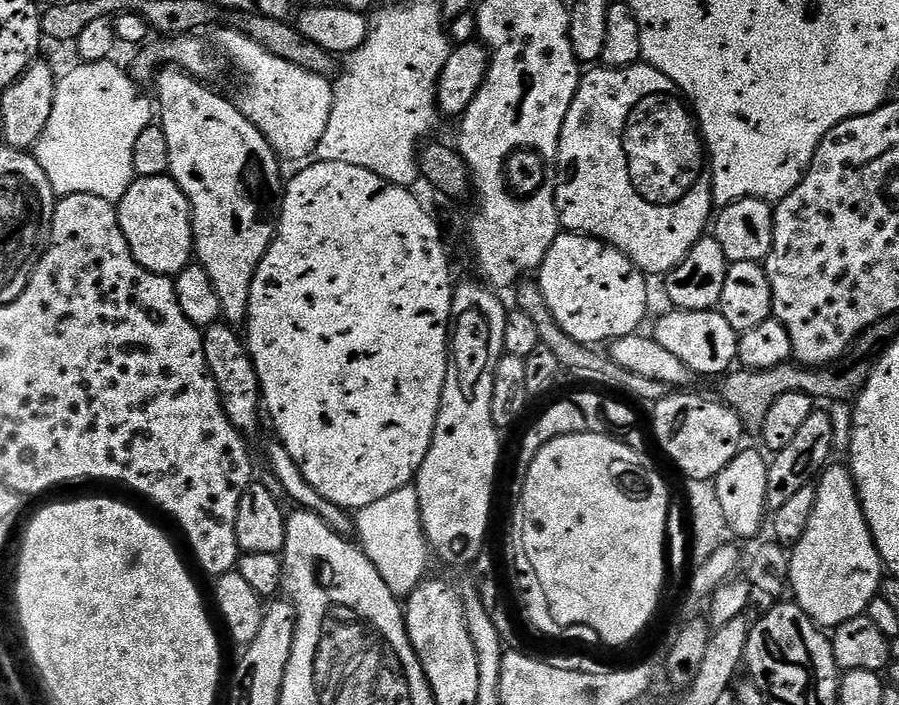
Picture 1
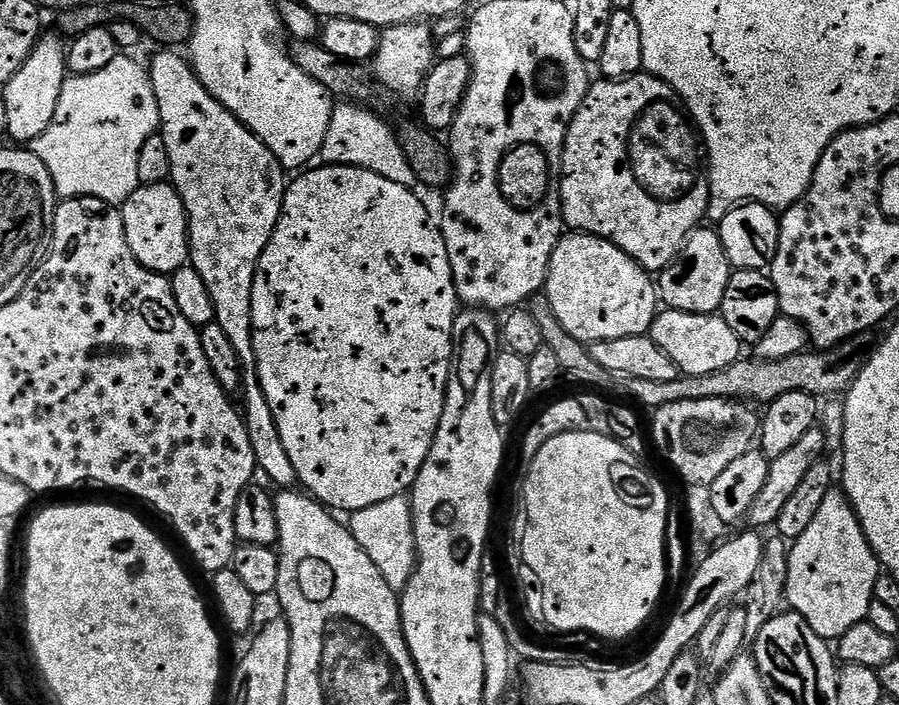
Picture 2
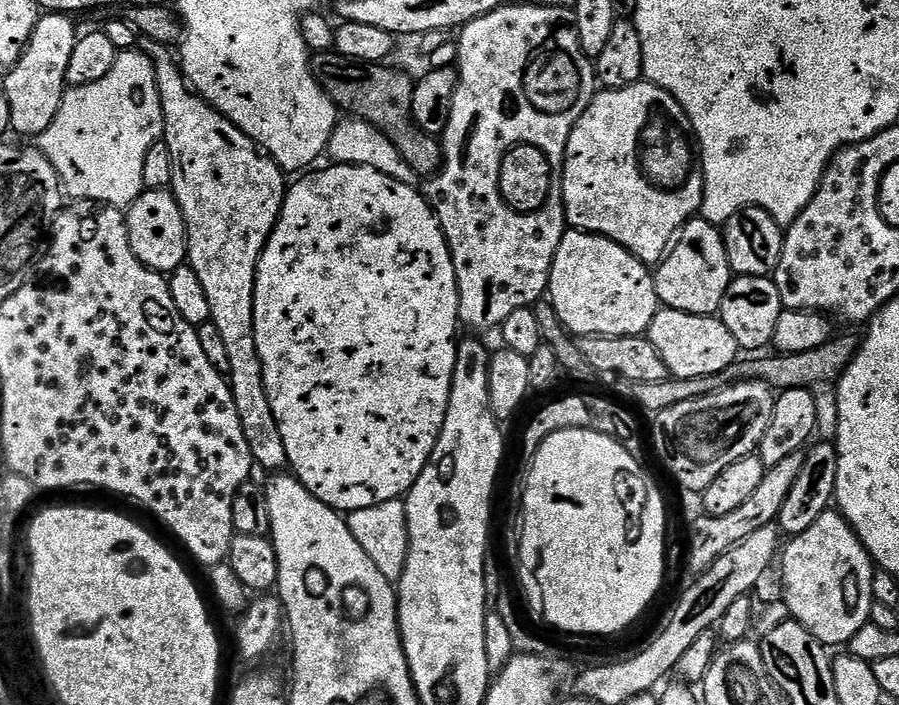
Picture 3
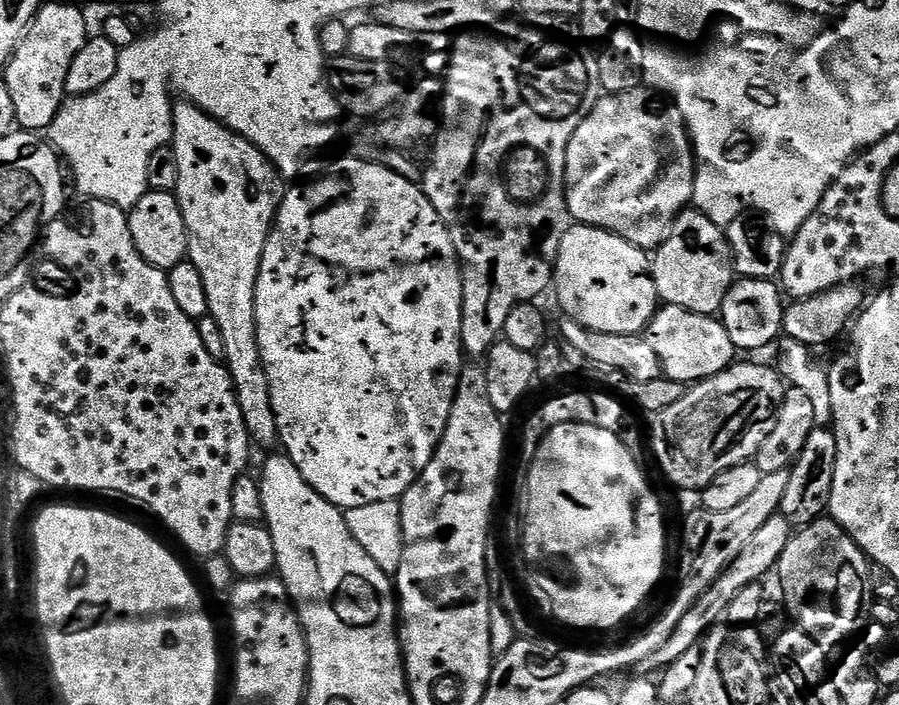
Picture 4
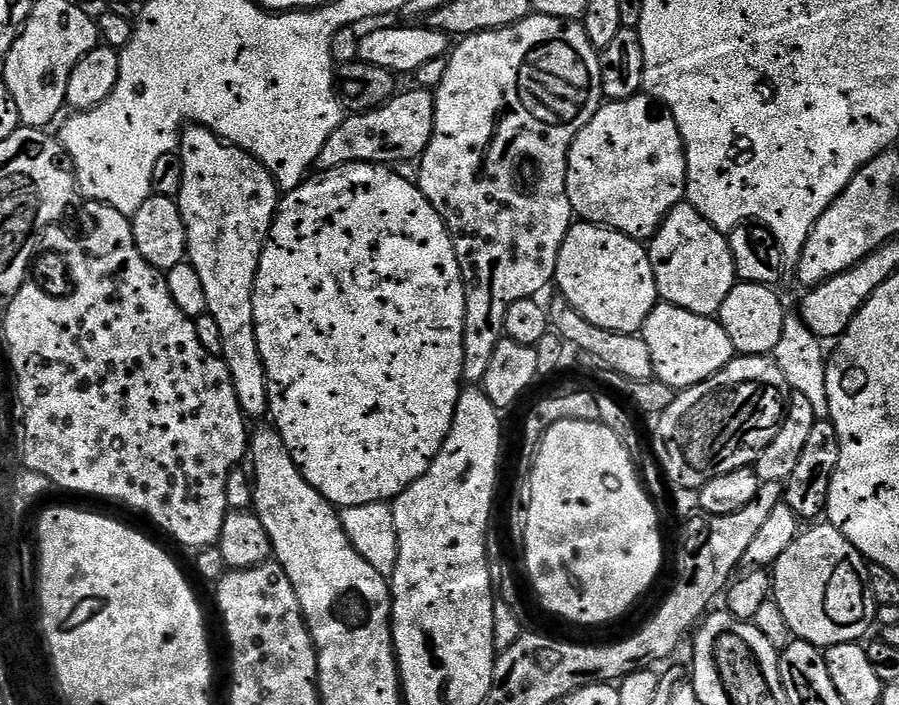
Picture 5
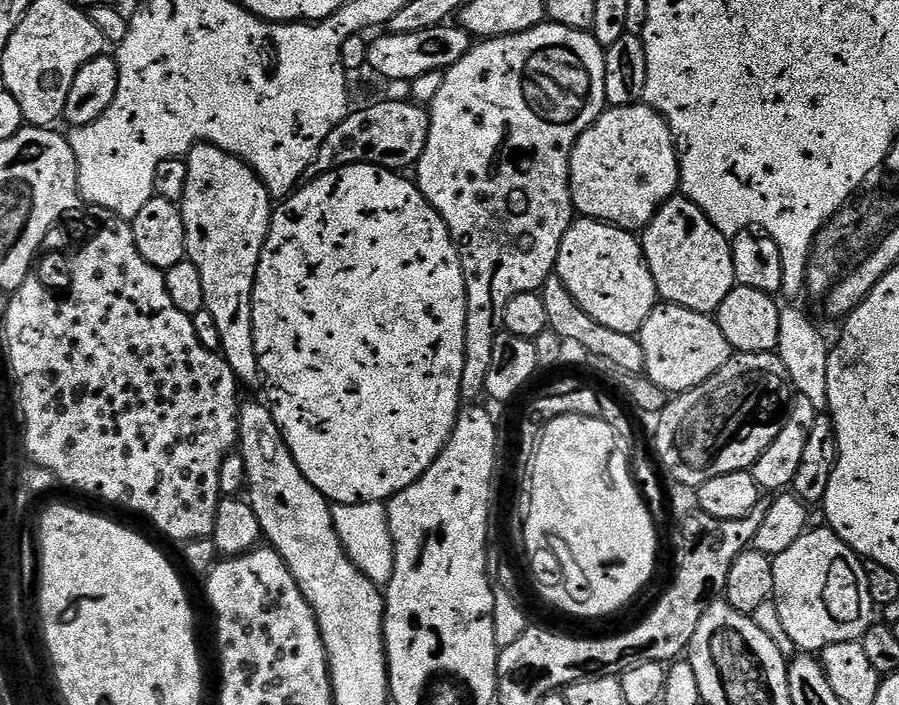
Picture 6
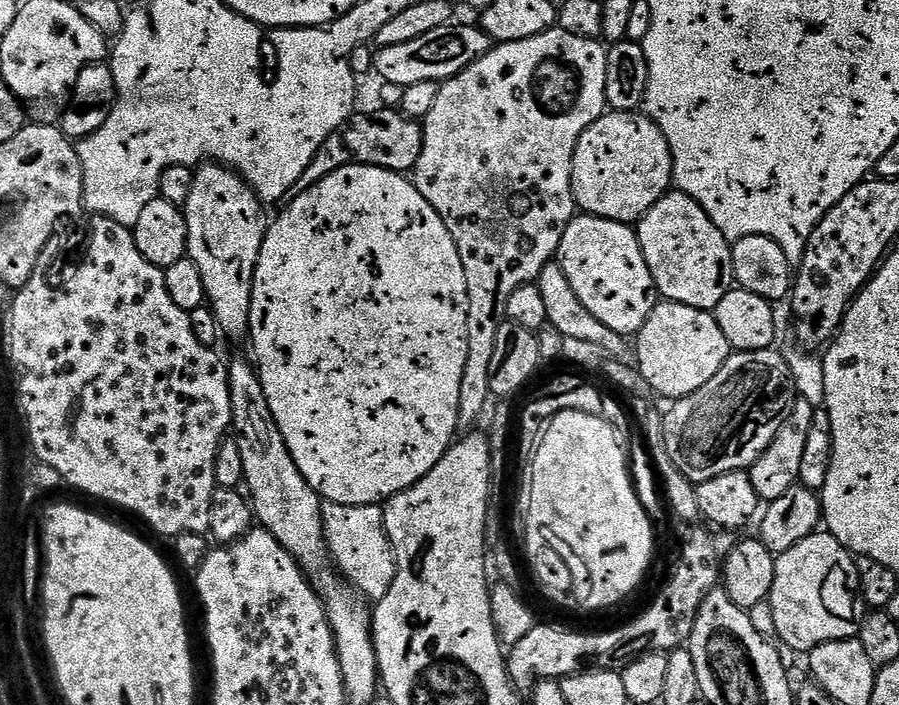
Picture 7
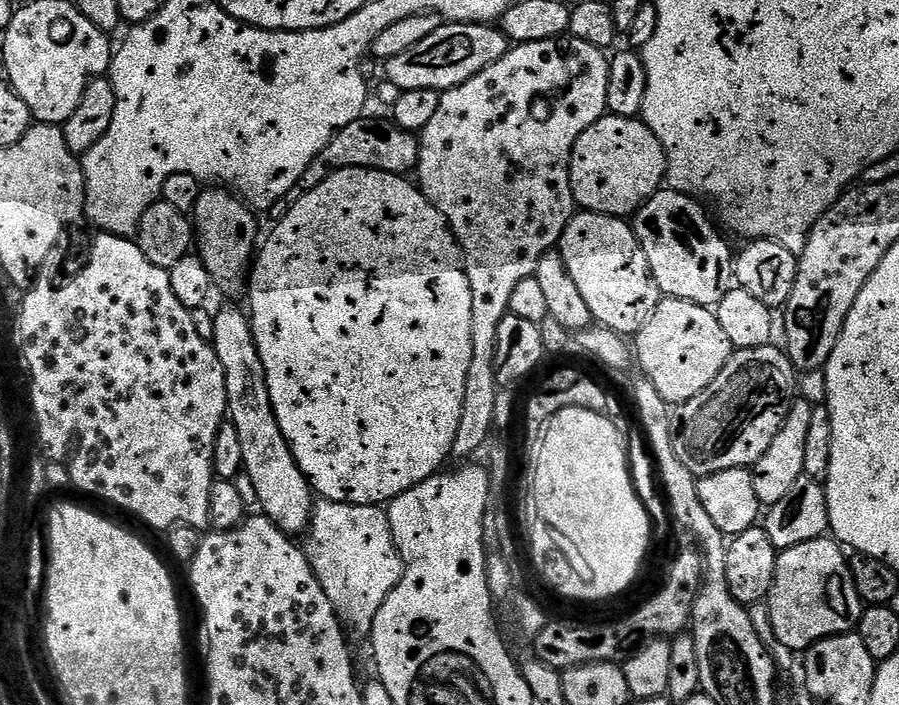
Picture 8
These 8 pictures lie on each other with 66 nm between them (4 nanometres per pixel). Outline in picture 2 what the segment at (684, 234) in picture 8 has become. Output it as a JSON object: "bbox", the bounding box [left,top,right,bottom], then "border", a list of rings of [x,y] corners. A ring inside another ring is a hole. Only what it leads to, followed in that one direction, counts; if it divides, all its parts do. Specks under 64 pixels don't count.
{"bbox":[658,226,733,316],"border":[[[698,226],[688,236],[680,250],[680,255],[659,273],[658,296],[673,312],[689,312],[710,316],[719,313],[722,298],[726,294],[728,280],[732,277],[733,267],[728,263],[728,255],[720,241],[715,227]]]}

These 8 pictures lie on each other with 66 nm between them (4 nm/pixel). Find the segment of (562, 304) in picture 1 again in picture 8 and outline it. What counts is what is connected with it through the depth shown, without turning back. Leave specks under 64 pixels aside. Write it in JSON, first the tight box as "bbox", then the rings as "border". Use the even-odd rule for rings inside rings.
{"bbox":[558,211,662,338],"border":[[[577,211],[562,234],[558,251],[597,325],[604,325],[625,338],[635,337],[646,326],[660,305],[662,293],[654,282],[635,227],[627,219]]]}

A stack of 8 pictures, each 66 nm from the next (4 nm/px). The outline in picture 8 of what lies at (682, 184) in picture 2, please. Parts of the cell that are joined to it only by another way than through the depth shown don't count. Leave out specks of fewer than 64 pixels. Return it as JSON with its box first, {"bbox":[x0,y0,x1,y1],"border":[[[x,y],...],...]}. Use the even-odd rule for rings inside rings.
{"bbox":[570,114,668,218],"border":[[[605,114],[594,126],[580,135],[572,151],[570,182],[572,196],[585,212],[597,212],[603,216],[628,218],[635,214],[650,197],[661,191],[668,175],[668,159],[658,138],[649,130],[643,119],[630,116]]]}

